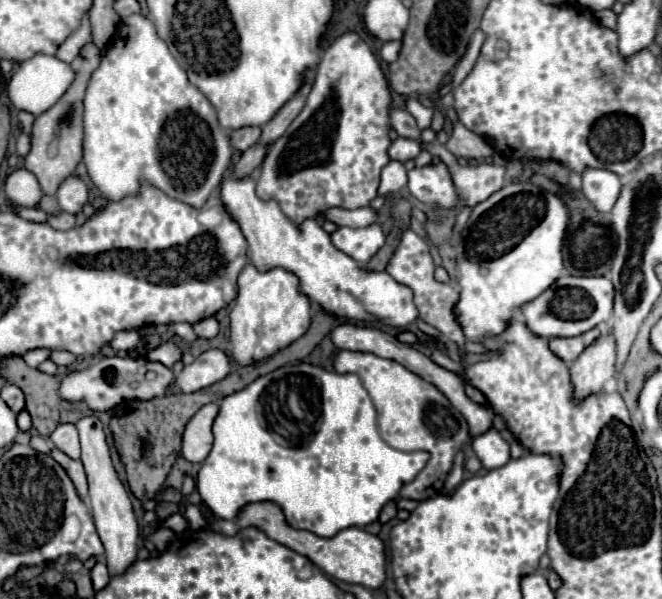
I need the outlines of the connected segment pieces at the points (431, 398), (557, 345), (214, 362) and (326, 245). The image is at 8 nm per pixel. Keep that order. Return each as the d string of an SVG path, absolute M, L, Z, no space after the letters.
M339 351L339 355L333 361L333 367L337 373L357 373L361 377L367 393L375 403L377 425L385 443L389 443L395 449L423 449L431 453L431 459L427 461L425 469L411 483L401 487L399 497L415 501L437 497L443 489L447 473L453 467L457 447L461 451L469 435L469 425L463 419L463 415L455 407L451 407L449 399L435 385L427 383L425 379L419 379L419 375L407 371L401 363L395 363L391 359L383 359L371 353Z
M591 329L579 337L555 337L555 339L549 339L549 347L555 355L559 355L563 361L573 361L581 351L583 347L587 347L587 343L591 343L591 339L597 339L599 337L599 329Z
M209 349L201 353L191 365L185 365L181 375L175 379L173 391L199 391L209 387L231 373L231 357L221 349Z
M225 177L221 183L221 201L225 209L239 223L247 243L249 261L261 271L271 267L283 267L295 273L301 281L301 291L317 301L325 311L337 317L349 317L355 321L383 321L391 327L403 329L417 319L417 307L413 305L411 289L397 283L385 271L367 271L333 247L329 233L315 219L303 223L291 221L275 199L261 199L255 193L255 179L247 177Z

